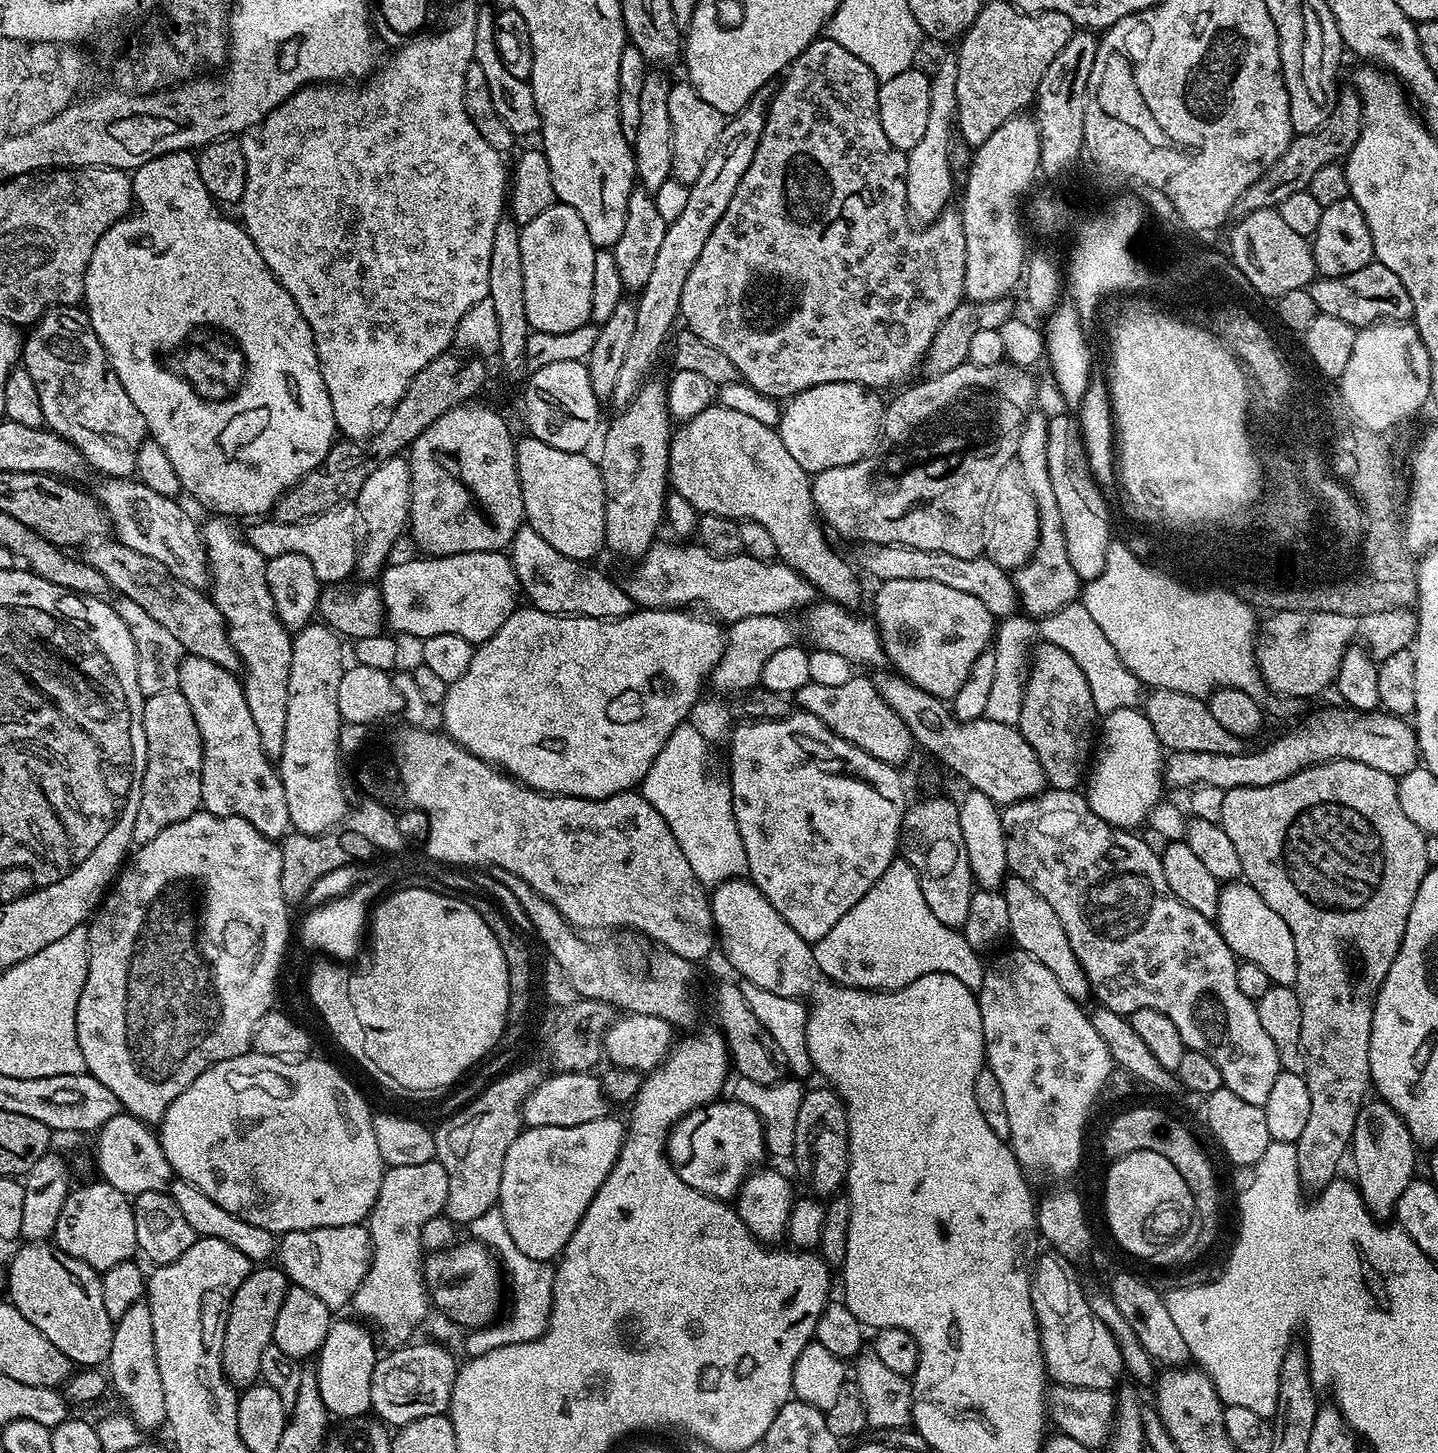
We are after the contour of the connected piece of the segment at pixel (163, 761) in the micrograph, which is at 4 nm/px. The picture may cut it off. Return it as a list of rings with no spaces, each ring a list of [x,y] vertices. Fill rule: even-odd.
[[[171,690],[147,697],[142,726],[146,730],[146,770],[142,778],[142,802],[132,831],[132,843],[136,846],[150,842],[166,826],[174,826],[174,822],[182,822],[202,808],[202,738],[184,695]]]

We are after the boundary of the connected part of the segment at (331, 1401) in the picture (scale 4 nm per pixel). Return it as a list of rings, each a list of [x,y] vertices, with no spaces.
[[[337,1319],[328,1327],[326,1342],[322,1342],[318,1359],[315,1361],[317,1364],[314,1374],[318,1378],[318,1390],[322,1394],[322,1402],[326,1406],[326,1410],[333,1417],[356,1416],[355,1418],[360,1418],[370,1408],[368,1387],[378,1359],[377,1341],[363,1323],[352,1320]]]

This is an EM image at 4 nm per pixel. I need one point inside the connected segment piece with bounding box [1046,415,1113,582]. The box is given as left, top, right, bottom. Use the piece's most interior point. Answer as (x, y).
(1088, 535)

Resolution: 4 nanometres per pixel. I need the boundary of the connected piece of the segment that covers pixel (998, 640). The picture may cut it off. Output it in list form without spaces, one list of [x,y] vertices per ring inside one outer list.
[[[1073,602],[1054,614],[1039,617],[1037,620],[1024,614],[1013,614],[1003,617],[999,621],[994,632],[996,654],[994,683],[992,683],[984,711],[987,719],[1013,726],[1019,725],[1024,682],[1030,667],[1030,649],[1035,640],[1066,650],[1066,654],[1070,654],[1070,658],[1074,658],[1074,662],[1078,662],[1078,666],[1082,666],[1082,674],[1086,674],[1086,682],[1090,682],[1090,694],[1094,698],[1097,713],[1105,714],[1115,708],[1135,708],[1141,703],[1140,679],[1130,670],[1126,670],[1122,658],[1118,658],[1118,654],[1114,650],[1114,646],[1110,646],[1106,634],[1102,634],[1102,630],[1098,630],[1098,622],[1094,622],[1094,618],[1090,618],[1090,610],[1086,610],[1083,602]]]

